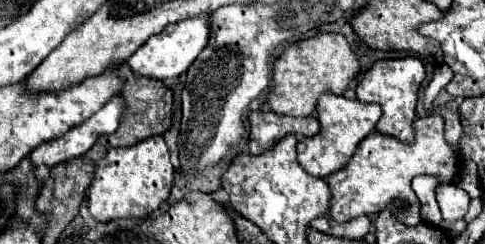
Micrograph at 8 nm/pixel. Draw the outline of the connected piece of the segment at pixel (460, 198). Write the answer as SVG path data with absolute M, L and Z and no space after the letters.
M441 184L435 190L437 194L437 202L443 214L443 220L447 222L455 222L455 220L463 220L469 208L469 194L453 184Z

